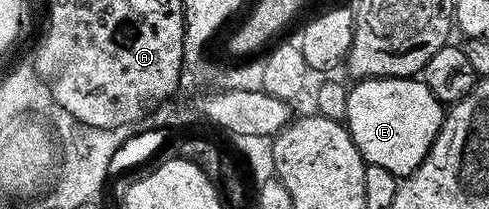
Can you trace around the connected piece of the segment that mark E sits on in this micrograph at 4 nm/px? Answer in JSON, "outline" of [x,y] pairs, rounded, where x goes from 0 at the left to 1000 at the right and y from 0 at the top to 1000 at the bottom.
{"outline":[[[847,373],[791,378],[755,411],[722,464],[714,522],[712,574],[724,589],[724,689],[751,785],[785,794],[793,833],[828,871],[881,780],[879,742],[916,612],[916,522],[871,397]]]}

